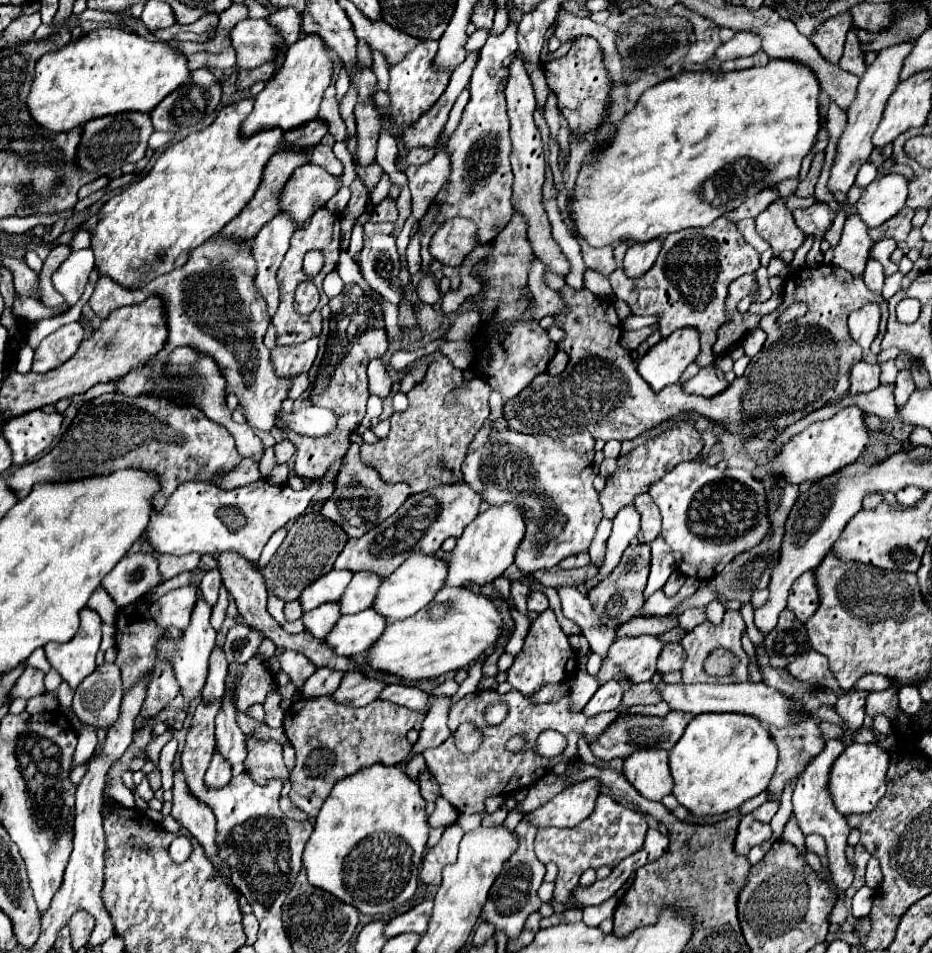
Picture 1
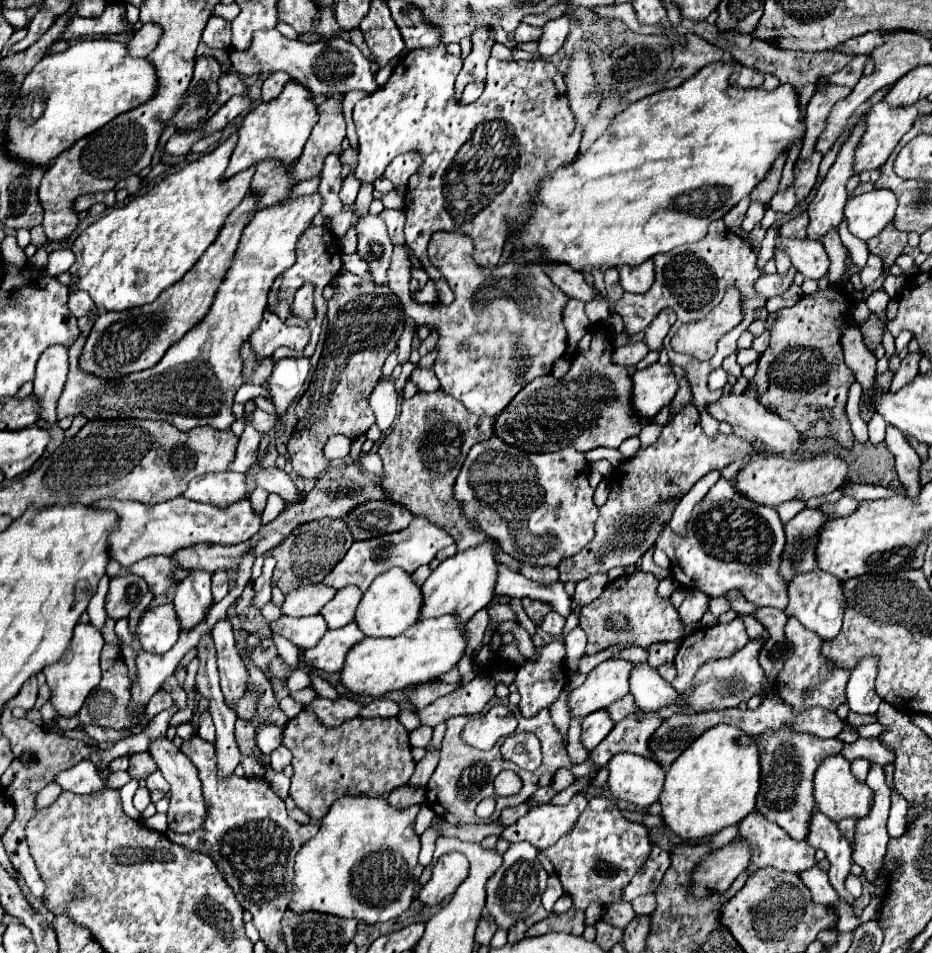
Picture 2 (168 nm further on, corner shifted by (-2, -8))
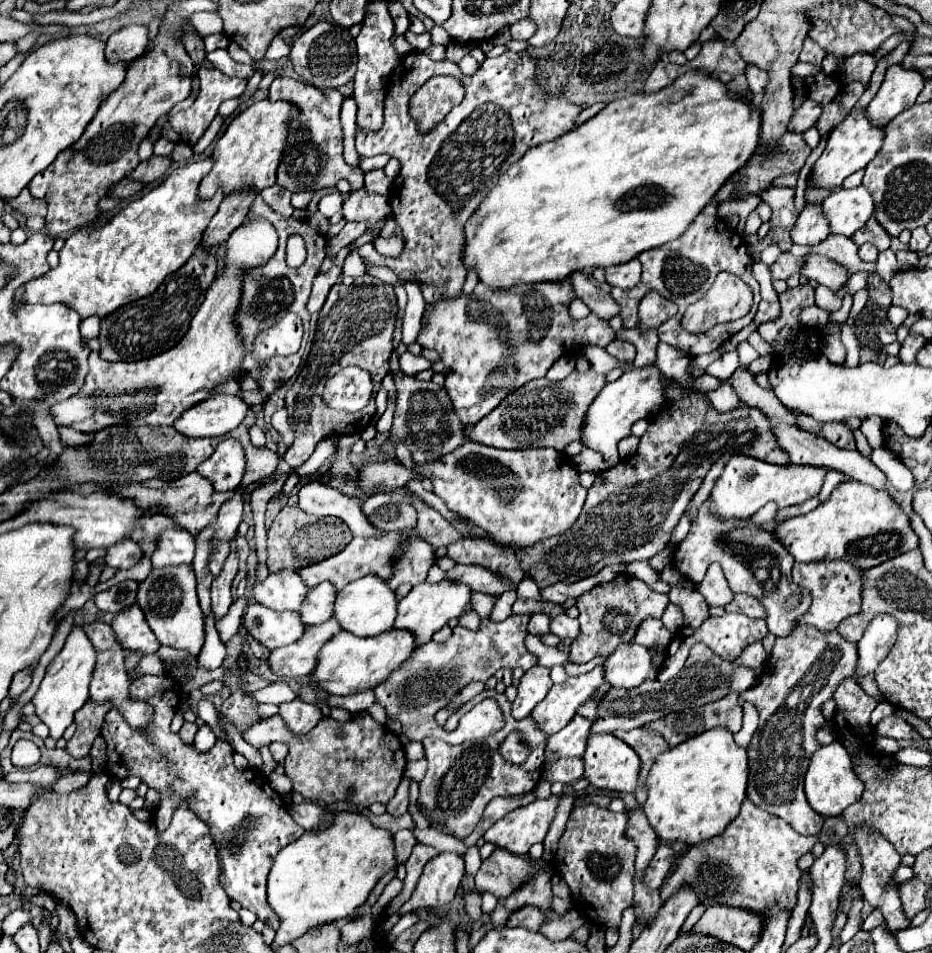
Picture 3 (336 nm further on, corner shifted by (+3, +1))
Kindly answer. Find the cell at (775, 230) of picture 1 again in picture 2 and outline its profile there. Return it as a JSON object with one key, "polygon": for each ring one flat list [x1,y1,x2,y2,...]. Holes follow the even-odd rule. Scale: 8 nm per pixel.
{"polygon":[[782,238,780,246,782,246,784,252,788,252,792,266,804,278,812,278,812,280,818,282,822,276,826,276,830,260,828,260,828,254,826,254,826,250,820,242]]}

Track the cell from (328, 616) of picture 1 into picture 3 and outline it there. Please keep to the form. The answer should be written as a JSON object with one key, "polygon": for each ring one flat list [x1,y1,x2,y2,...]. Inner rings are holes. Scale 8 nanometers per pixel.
{"polygon":[[259,603,247,607,243,625,269,651,295,643,305,631,299,611,271,611]]}

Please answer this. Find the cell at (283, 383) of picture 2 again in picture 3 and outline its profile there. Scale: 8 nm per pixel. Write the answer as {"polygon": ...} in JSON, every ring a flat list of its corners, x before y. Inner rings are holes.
{"polygon":[[284,409,275,412,271,418,271,425,281,434,286,446,290,447,293,443,294,431,289,425,288,411]]}

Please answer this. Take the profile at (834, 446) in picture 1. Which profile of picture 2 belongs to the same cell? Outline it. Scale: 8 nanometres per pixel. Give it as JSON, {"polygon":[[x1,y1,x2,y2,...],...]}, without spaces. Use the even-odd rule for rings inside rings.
{"polygon":[[818,454,816,460,802,460,802,462,784,460,782,456,754,456,740,468,736,478,732,480,732,488,756,504,776,508,786,500,806,502,814,496,830,494,838,490,846,480,848,480,848,464,832,454]]}

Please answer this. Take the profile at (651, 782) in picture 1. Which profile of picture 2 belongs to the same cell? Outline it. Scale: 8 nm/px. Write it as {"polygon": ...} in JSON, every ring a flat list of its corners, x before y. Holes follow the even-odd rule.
{"polygon":[[620,752,608,762,608,790,614,798,638,808,654,804,664,786,664,770,638,754]]}

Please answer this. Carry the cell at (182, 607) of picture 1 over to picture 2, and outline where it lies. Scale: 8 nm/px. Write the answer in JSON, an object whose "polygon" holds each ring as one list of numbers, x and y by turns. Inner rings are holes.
{"polygon":[[164,604,146,610,136,626,136,636,146,652,150,654,168,652,180,636,180,622,176,618,174,606]]}

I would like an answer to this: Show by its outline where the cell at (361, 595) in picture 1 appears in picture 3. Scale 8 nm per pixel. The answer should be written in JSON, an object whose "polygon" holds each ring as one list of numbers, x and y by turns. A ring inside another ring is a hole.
{"polygon":[[321,583,315,589,311,589,299,611,301,621,305,625,319,625,331,619,333,607,335,607,335,595,337,595,337,589,331,583]]}

